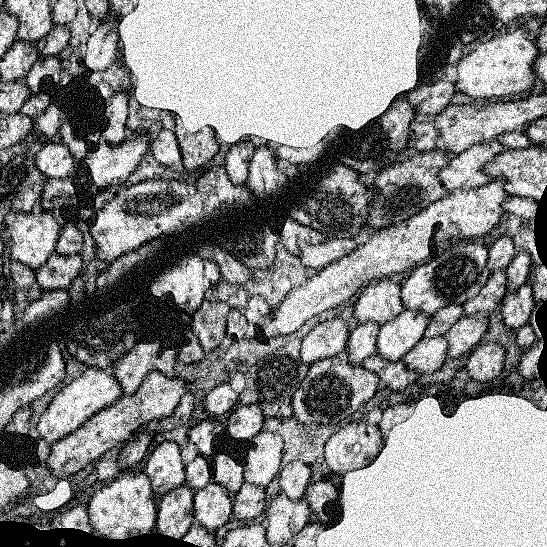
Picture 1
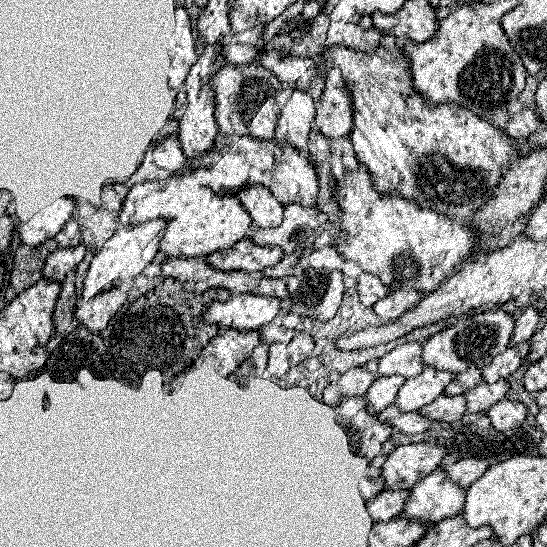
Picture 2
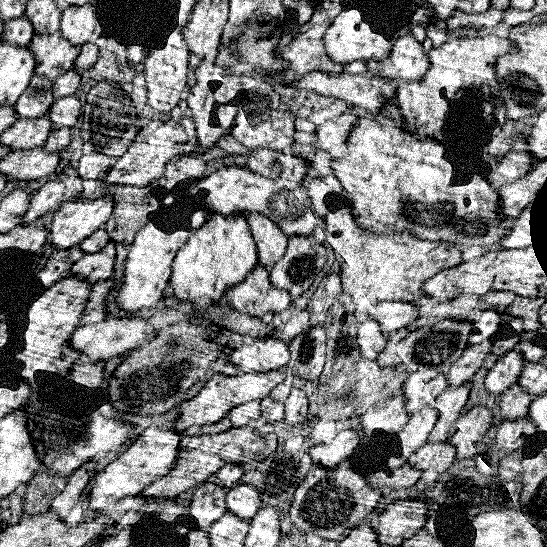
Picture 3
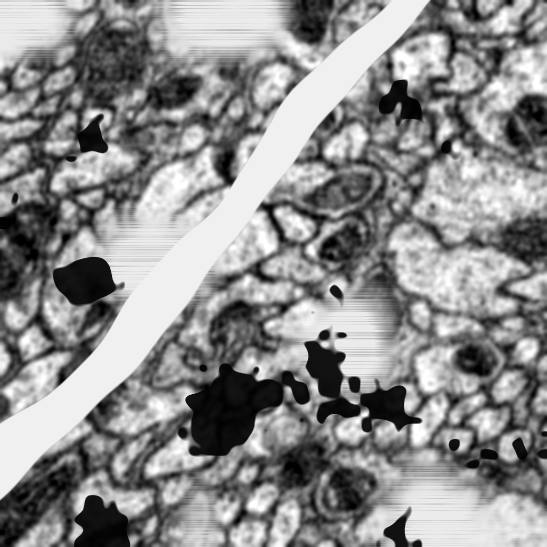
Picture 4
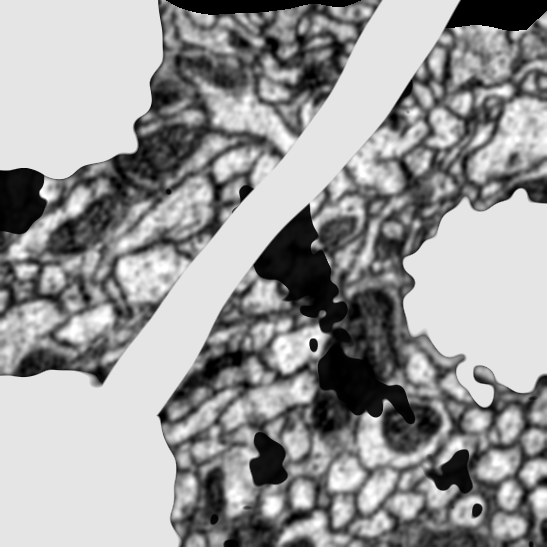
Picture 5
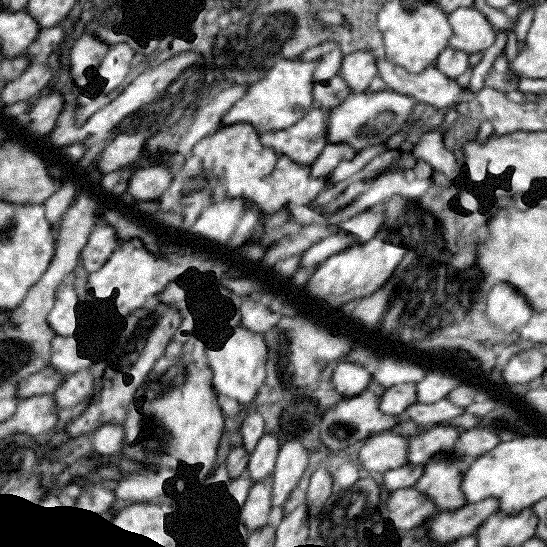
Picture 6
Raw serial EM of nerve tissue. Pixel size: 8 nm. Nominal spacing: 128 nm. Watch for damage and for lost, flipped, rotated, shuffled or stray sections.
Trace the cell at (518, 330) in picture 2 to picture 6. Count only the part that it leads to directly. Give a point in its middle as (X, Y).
(524, 367)

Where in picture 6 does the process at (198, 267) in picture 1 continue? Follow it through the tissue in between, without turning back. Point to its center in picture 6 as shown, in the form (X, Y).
(358, 272)

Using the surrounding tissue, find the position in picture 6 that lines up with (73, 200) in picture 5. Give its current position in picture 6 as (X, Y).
(131, 100)

